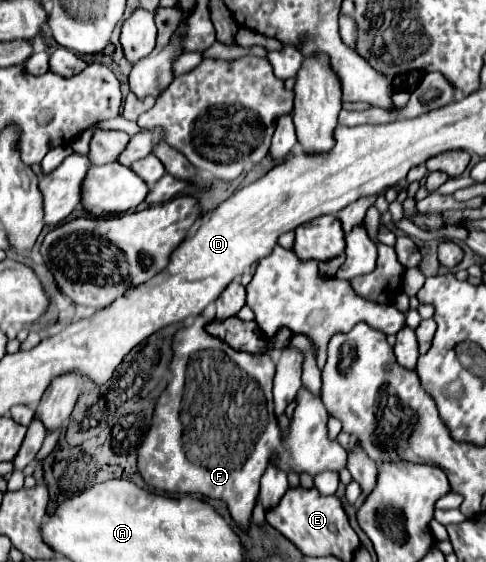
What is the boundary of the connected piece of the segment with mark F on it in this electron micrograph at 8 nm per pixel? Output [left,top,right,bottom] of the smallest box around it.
[138,315,346,533]

